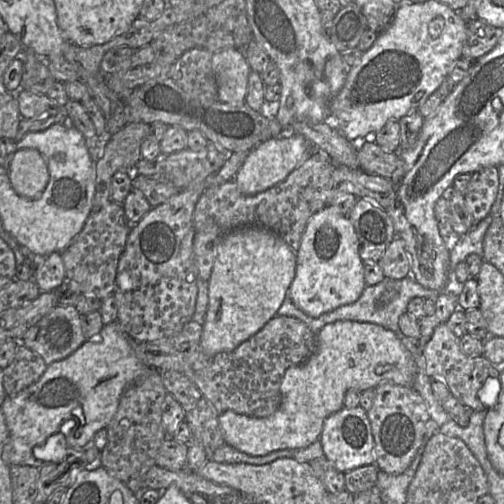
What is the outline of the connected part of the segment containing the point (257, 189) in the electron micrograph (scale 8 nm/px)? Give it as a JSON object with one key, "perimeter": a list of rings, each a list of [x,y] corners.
{"perimeter":[[[289,130],[278,137],[260,143],[252,149],[235,175],[238,190],[244,195],[255,195],[283,182],[295,169],[301,167],[313,154],[315,147],[302,135]]]}

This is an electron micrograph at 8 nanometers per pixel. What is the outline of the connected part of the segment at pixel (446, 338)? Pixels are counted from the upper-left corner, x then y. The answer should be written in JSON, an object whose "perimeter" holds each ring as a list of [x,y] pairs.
{"perimeter":[[[442,323],[435,328],[432,337],[423,347],[422,354],[425,358],[426,374],[429,377],[442,376],[451,395],[453,395],[460,403],[473,411],[484,411],[489,409],[489,407],[486,408],[486,405],[479,399],[478,392],[488,377],[499,378],[501,372],[496,365],[493,365],[484,355],[475,357],[466,355],[461,349],[460,338],[449,329],[446,323]]]}

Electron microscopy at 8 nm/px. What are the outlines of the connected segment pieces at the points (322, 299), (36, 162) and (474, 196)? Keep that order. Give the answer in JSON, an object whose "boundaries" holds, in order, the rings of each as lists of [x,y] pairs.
{"boundaries":[[[[326,206],[312,215],[305,227],[296,253],[296,273],[288,290],[289,296],[299,310],[319,317],[357,301],[365,286],[364,263],[359,255],[354,226],[334,207]]],[[[36,149],[18,150],[10,163],[9,178],[19,196],[39,199],[49,181],[48,164]]],[[[487,167],[472,173],[472,179],[465,192],[465,207],[473,226],[489,215],[496,200],[499,187],[498,167]]]]}

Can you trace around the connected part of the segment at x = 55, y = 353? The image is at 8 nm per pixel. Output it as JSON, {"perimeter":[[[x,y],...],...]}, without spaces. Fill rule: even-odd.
{"perimeter":[[[56,305],[26,331],[20,342],[49,365],[71,355],[85,340],[75,305]]]}

